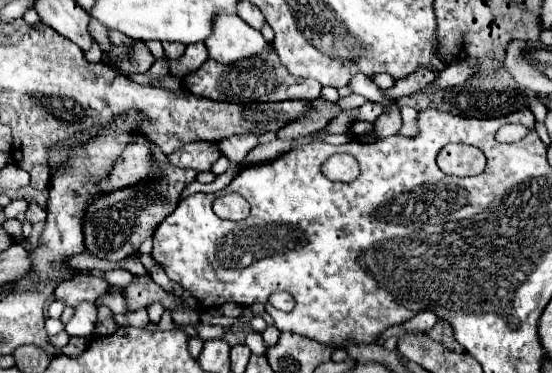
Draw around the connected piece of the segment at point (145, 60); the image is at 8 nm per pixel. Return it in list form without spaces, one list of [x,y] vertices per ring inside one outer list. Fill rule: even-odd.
[[[135,41],[133,47],[123,47],[123,45],[113,47],[111,57],[113,57],[113,67],[123,75],[147,73],[155,63],[155,57],[149,53],[143,41]]]

